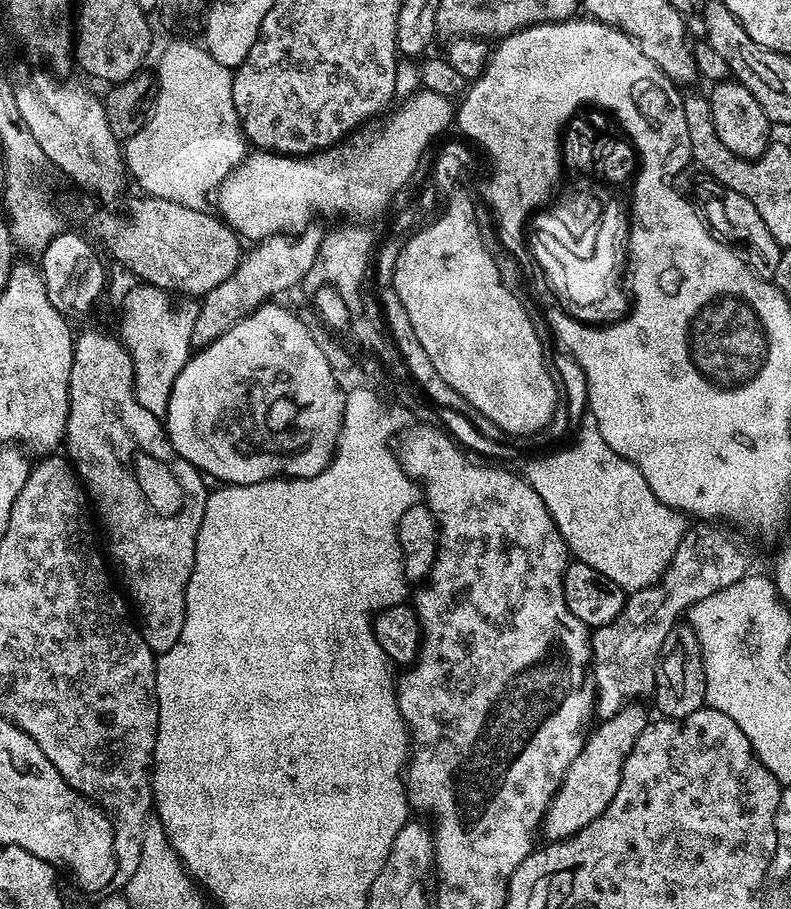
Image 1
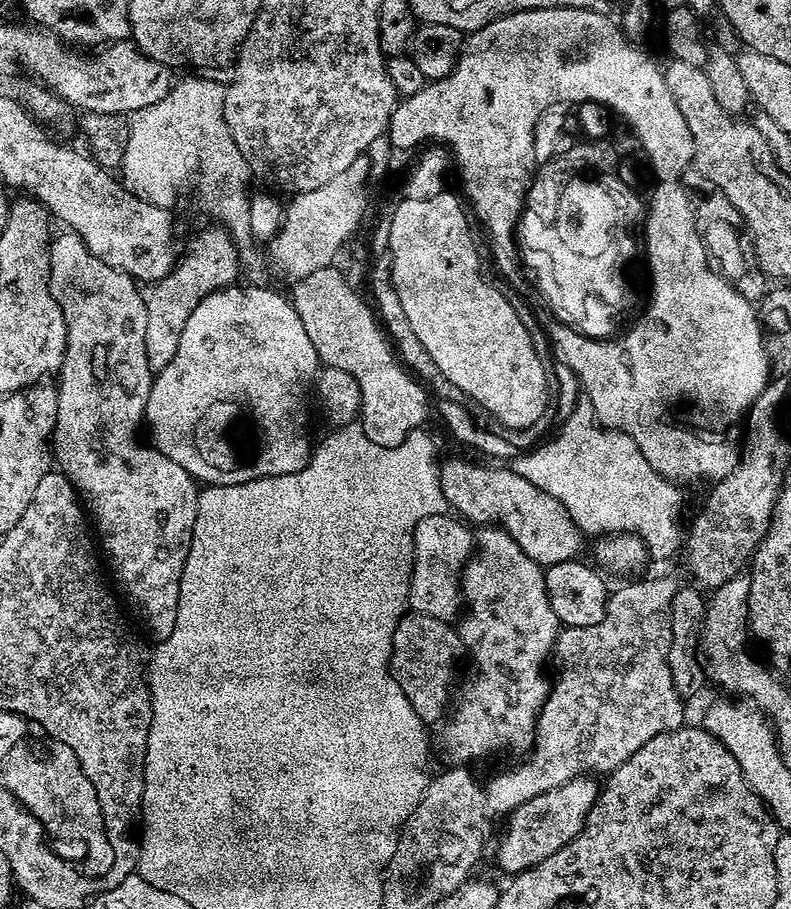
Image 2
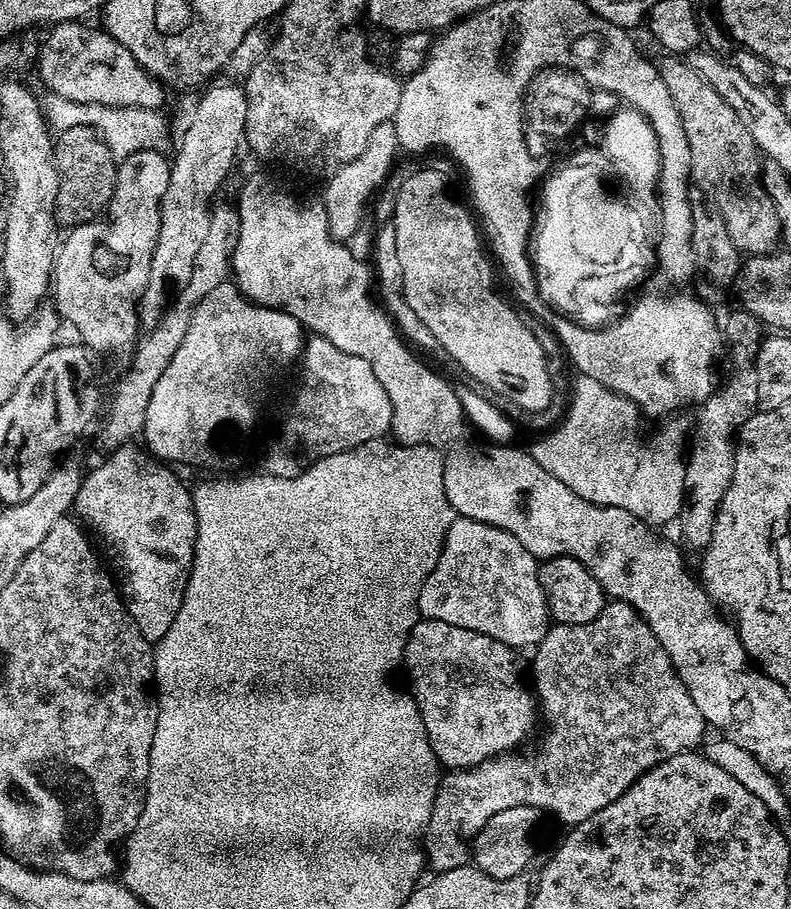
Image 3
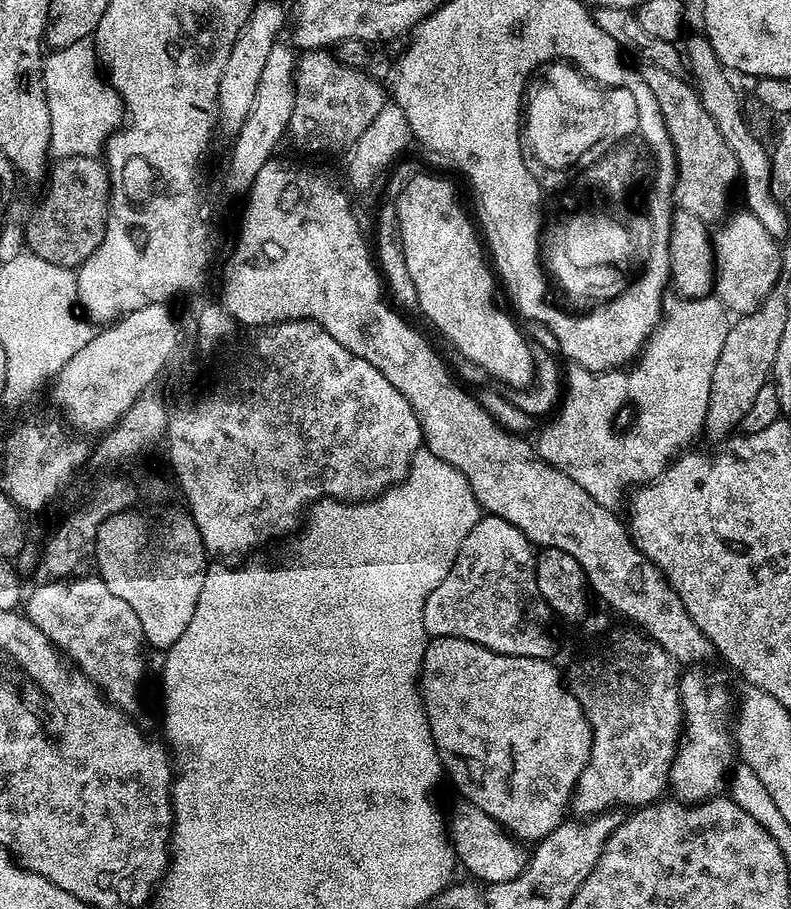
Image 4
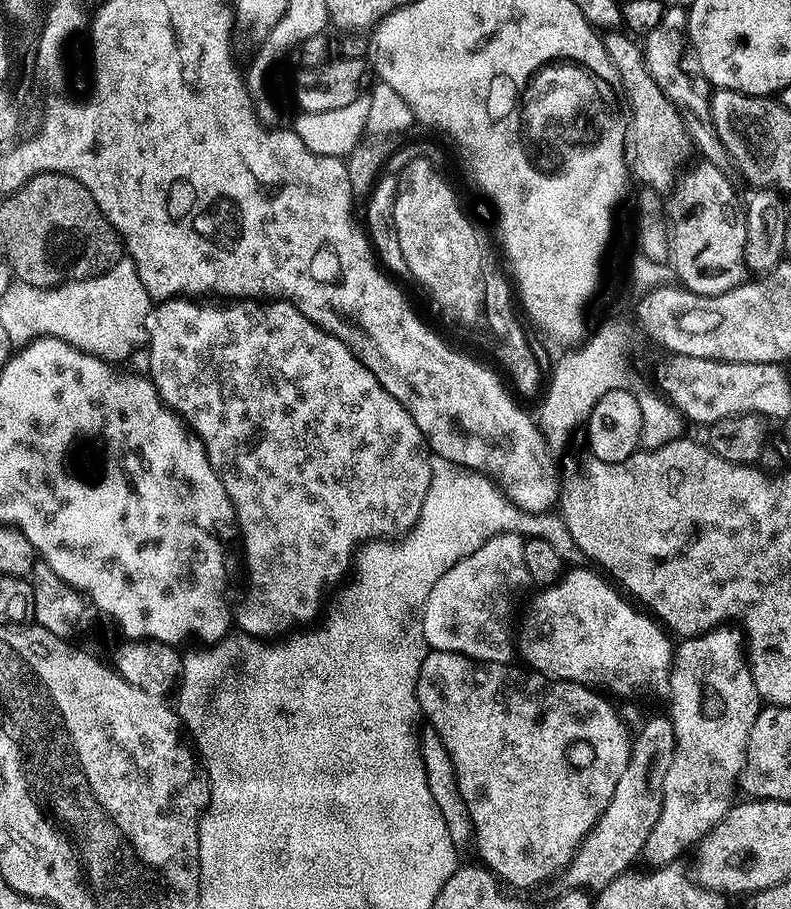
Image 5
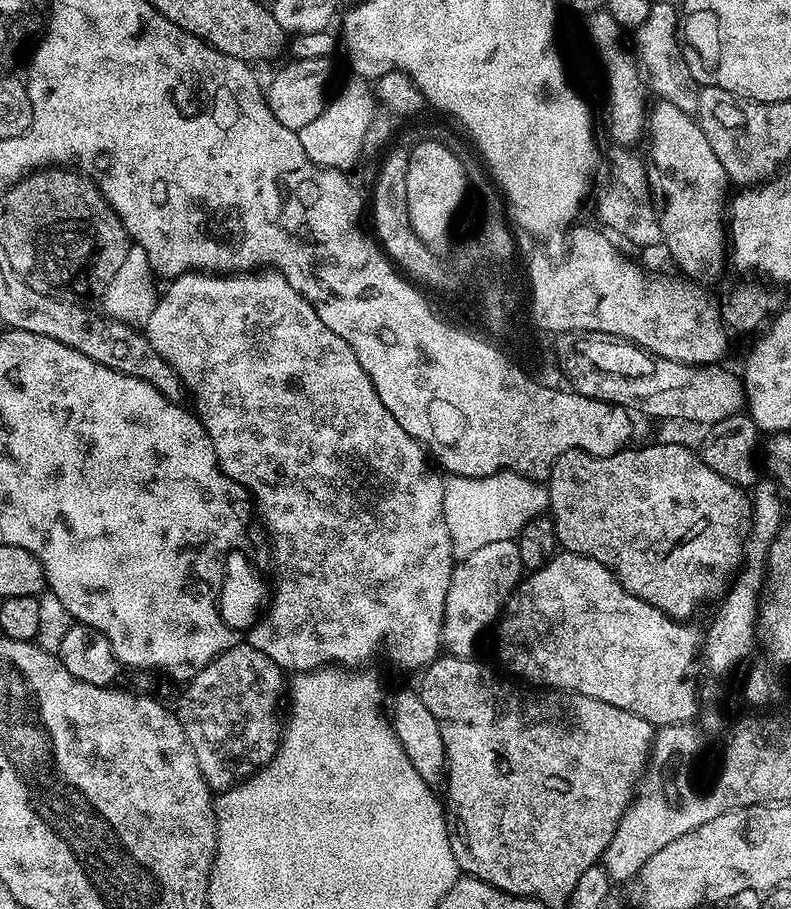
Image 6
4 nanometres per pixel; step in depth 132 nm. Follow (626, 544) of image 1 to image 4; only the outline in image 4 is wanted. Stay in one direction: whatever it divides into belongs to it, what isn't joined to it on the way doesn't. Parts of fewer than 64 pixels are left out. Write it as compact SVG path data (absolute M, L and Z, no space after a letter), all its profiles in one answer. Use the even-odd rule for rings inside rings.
M665 293L661 297L661 318L641 348L635 365L608 372L590 371L573 364L568 366L568 382L566 378L562 403L558 408L560 417L540 436L540 459L566 474L573 484L582 486L590 498L602 506L615 509L624 491L626 496L633 486L642 486L655 480L676 456L691 445L689 443L700 430L705 429L712 373L731 323L728 309L715 294L701 299L686 299L679 294ZM629 403L636 410L630 430L616 433L608 420L616 419L621 408Z

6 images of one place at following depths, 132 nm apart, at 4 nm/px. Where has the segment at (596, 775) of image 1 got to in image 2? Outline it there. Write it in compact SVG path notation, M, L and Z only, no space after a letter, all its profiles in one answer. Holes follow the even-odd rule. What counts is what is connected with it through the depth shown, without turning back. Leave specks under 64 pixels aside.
M591 775L580 776L566 782L566 786L538 794L538 798L530 798L530 802L522 802L522 806L511 812L506 820L508 829L496 852L501 870L507 874L525 872L538 866L538 862L546 862L546 858L558 854L558 850L566 847L587 824L588 816L602 791L601 785L596 785L592 780L595 779Z

